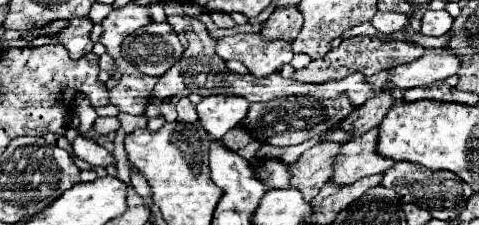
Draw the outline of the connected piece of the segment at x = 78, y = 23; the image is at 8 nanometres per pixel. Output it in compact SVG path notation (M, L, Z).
M88 16L70 18L66 28L62 28L62 30L58 30L54 34L48 34L48 38L52 38L58 44L62 44L68 50L70 58L76 60L82 54L88 54L92 50L92 46L94 46L94 42L90 38L92 26L94 26L94 22Z

